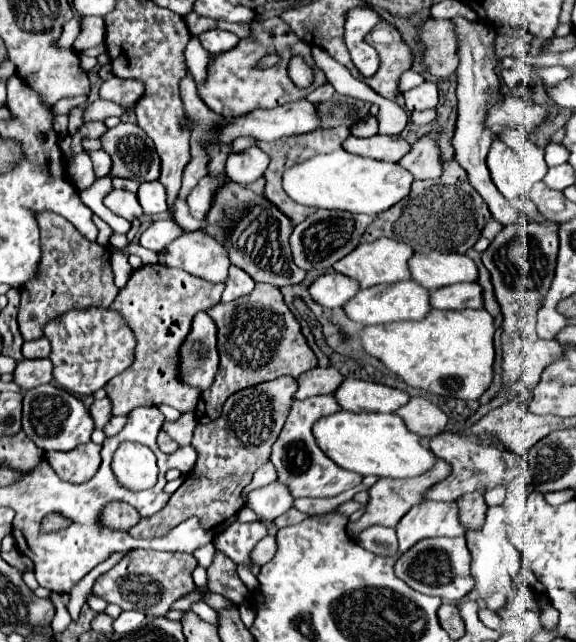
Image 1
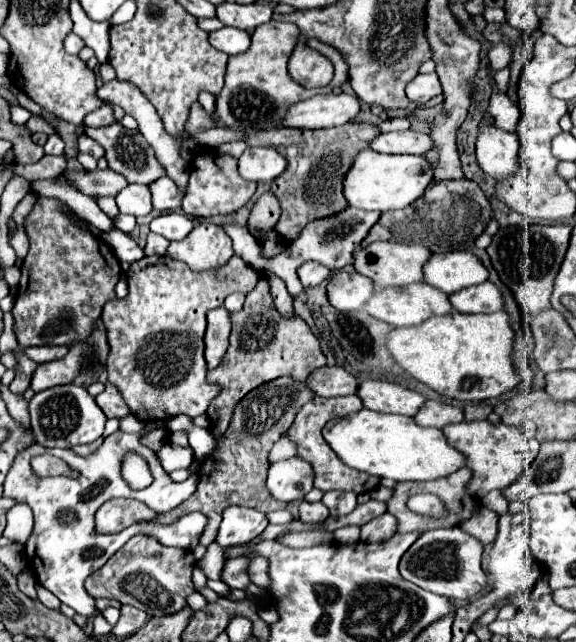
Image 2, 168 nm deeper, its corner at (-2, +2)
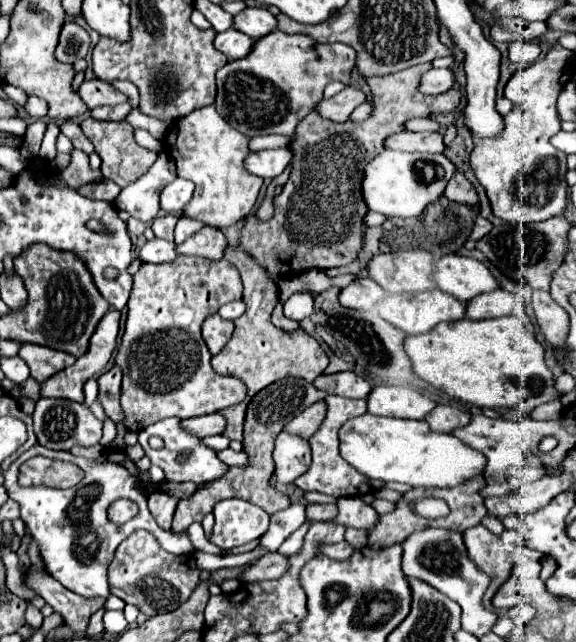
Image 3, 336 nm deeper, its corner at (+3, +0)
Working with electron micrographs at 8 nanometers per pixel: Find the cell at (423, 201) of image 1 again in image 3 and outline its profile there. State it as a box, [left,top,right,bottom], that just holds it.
[328,196,480,276]

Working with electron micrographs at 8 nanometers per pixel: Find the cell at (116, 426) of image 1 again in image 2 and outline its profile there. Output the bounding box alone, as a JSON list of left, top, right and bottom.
[121,414,143,432]

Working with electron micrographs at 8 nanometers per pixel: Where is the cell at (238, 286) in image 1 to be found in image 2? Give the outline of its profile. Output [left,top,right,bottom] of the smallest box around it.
[225,294,245,312]

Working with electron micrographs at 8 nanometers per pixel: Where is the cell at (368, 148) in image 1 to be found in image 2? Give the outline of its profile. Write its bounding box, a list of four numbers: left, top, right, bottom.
[371,130,433,154]

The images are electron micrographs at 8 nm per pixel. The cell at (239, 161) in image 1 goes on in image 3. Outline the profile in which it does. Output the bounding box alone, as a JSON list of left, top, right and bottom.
[244,148,290,178]

